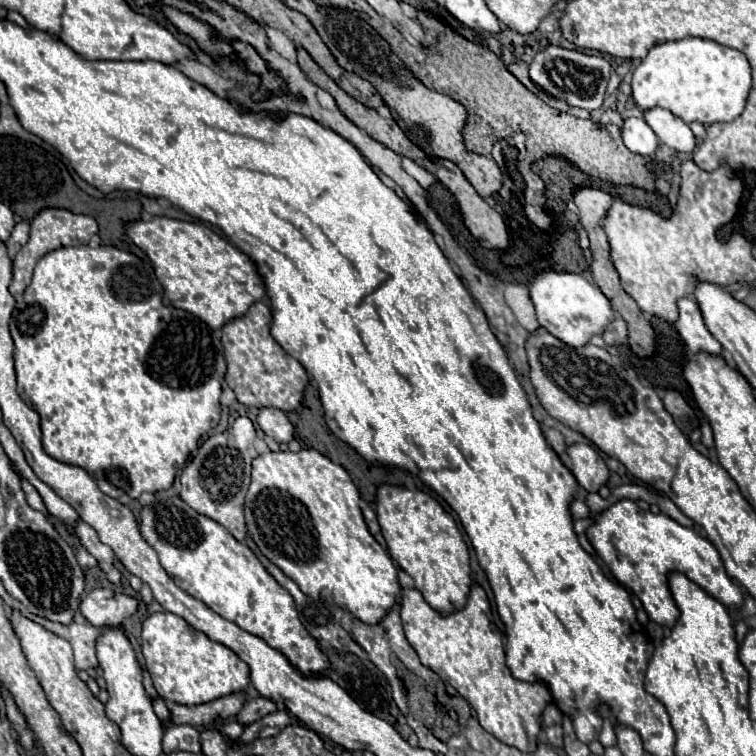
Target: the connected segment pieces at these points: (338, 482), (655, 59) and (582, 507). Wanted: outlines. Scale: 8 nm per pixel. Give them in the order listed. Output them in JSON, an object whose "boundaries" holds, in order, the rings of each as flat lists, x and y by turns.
{"boundaries":[[[318,450,266,452,252,460,252,482,246,494,244,512,248,530,260,552,292,578,306,596,320,596,338,606,346,606,358,620,376,624,394,606,400,586,392,558,368,532,358,504,360,494,348,472]],[[682,38,656,44,634,70,632,96,640,110,662,106,690,122,730,122,746,106,752,86,752,68,744,52,704,38]],[[576,498,576,500,572,500,572,504,570,504,570,514,572,514,574,520,576,520,576,518,586,518,586,516,590,514,590,508,584,504,584,500]]]}

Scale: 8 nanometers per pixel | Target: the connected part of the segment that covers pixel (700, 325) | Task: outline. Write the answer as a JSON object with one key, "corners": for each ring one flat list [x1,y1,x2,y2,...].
{"corners":[[678,298,678,320,672,324,684,343,687,354,695,354,698,350,710,352,710,354,722,354,722,346,704,326,702,314,698,312,698,306,692,298]]}

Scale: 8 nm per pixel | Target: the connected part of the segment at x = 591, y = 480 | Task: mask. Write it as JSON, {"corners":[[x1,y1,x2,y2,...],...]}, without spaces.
{"corners":[[588,444,568,446,568,456,572,458,572,474,586,492,598,492,600,484,608,480,608,468,604,458]]}

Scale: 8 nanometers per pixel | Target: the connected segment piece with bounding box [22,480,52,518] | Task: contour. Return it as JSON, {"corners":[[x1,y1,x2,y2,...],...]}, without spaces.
{"corners":[[22,480,22,488,24,488,24,492,26,492,26,496,28,496,28,504,34,508,34,510,40,510,40,512,44,512,48,518,52,518,50,516,50,512,44,508,44,504,42,504,42,500,40,500,40,496,38,496,38,492,34,490,34,486,30,484,30,482,26,482,26,480]]}

